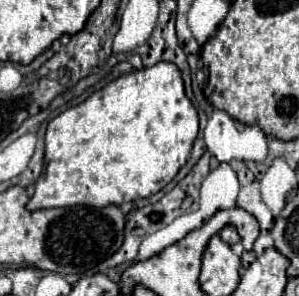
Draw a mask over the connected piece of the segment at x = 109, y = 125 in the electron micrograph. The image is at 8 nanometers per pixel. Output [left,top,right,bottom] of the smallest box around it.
[28,61,198,211]

